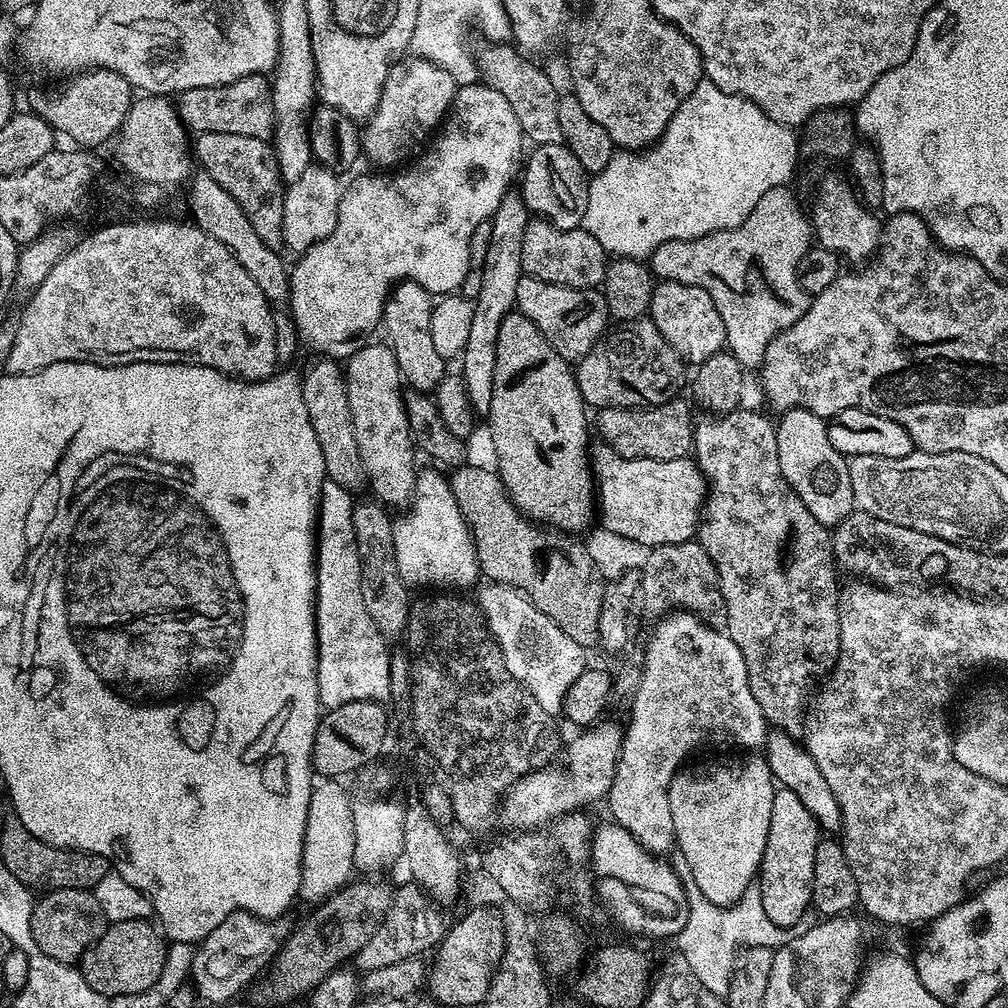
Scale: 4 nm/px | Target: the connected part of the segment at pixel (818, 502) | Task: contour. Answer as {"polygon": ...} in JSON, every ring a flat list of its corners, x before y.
{"polygon":[[790,408,776,424,778,442,778,466,786,482,802,498,806,510,825,526,835,526,854,511,856,499,850,486,848,460,834,446,830,446,830,434,825,417,805,408]]}

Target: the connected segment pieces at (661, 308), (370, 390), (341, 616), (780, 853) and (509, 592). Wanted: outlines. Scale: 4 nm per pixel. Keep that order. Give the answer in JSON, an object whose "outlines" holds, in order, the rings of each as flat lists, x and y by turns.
{"outlines":[[[659,281,652,289,652,301,648,307,648,316,658,326,662,338,670,342,670,346,680,359,689,365,701,364,715,352,725,347,722,314,718,314,718,306,699,286,686,286,682,282]],[[365,343,346,360,354,438,358,438,367,483,372,483,371,495,385,506,404,506,415,493,418,475,418,468,412,465,412,427,408,425,408,410,404,406,402,377,396,355,387,343,372,343]],[[325,479,320,491,318,513,318,539,316,541,316,653,318,654,318,694,320,707,327,710,346,706,346,702,393,699,390,686,390,662,392,652,384,633,374,626,374,618,362,602,362,570,358,558,358,546,354,538,354,499,347,488,338,482]],[[779,787,770,808,769,833,763,862,757,872,756,885,760,890,762,908,780,928,791,929,804,912,809,911,812,900,814,853,822,836,822,830,810,810,802,805,798,794,789,788]],[[485,583,480,592,478,607,486,625,499,645,506,670,521,684,554,718,561,715,564,698,570,686,583,674,585,645,575,642,574,638,552,618,538,610,536,606,514,587,505,584]]]}

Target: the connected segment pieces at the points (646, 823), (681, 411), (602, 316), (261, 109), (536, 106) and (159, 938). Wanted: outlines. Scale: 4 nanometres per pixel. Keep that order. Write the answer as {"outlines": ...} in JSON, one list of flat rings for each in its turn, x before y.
{"outlines":[[[679,610,663,617,657,624,660,625,653,630,642,659,640,684,630,700,632,721,623,729,620,757,606,805,612,811,611,819,625,828,644,849,653,854,664,854,660,852,673,851,676,843,668,787,687,761,684,759,703,744,729,744,732,748,744,748,740,750,763,749,770,725,764,718,762,706,758,706,754,694,750,694,742,650,734,646,727,631,712,628,693,612]],[[677,398,653,408,601,408,594,424,600,427,599,439,622,458,683,460,693,451,694,415,693,405,689,404,684,398]],[[521,276,518,282,516,308,526,318,530,318,530,322,534,322,538,330,542,330,550,346,554,346,557,354,569,362,580,361,604,335,610,324,603,291,595,288,558,286,542,282,533,276]],[[263,75,247,76,238,82,218,86,198,86,194,90,179,93,180,119,196,134,213,132,214,134,267,137,277,127,278,117,273,85,269,81,267,84,264,80,267,79]],[[489,43,485,47,478,52,479,75,483,83,498,90,498,94,502,94,502,98,514,106,514,115,525,137,529,141,533,140,531,143,536,146,562,144,562,126,558,122,560,96,551,78,536,65,539,63,529,62,511,43]],[[147,919,118,921,109,923,102,938,84,951,78,967,82,978,86,978,86,986,90,986,90,990,98,990,98,994,106,998,142,994,142,990,150,990,150,986,158,982,167,953,165,937,155,923]]]}

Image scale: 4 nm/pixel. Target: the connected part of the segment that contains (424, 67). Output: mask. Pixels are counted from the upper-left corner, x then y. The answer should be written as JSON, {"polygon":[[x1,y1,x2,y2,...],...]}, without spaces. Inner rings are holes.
{"polygon":[[413,54,397,59,386,74,382,98,378,98,378,106,362,130,362,152,366,160,368,156,369,162,377,164,380,170,403,165,421,147,419,144,441,127,452,107,457,87,454,78,432,61]]}

